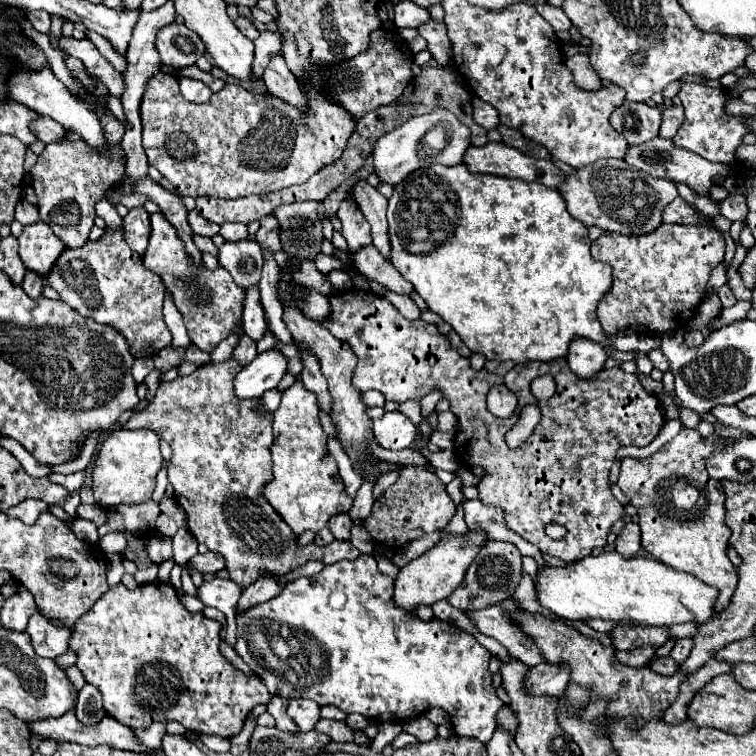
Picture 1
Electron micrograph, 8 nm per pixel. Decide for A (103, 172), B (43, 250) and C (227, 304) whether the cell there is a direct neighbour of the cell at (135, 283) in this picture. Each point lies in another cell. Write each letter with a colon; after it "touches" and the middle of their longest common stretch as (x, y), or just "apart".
A: touches (79, 247)
B: touches (55, 261)
C: touches (154, 272)

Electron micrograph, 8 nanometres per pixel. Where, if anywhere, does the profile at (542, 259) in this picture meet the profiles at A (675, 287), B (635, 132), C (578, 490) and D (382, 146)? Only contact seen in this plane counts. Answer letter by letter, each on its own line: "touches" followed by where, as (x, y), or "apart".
A: touches (606, 292)
B: apart
C: touches (540, 360)
D: touches (426, 166)

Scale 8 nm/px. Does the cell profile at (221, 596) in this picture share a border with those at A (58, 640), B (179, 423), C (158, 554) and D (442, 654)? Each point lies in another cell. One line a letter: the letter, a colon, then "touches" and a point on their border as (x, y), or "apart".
A: apart
B: touches (236, 583)
C: apart
D: touches (236, 629)

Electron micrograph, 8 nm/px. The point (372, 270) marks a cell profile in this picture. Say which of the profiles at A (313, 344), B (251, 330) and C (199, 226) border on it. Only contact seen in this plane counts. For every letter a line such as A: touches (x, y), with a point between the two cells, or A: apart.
A: apart
B: apart
C: apart

